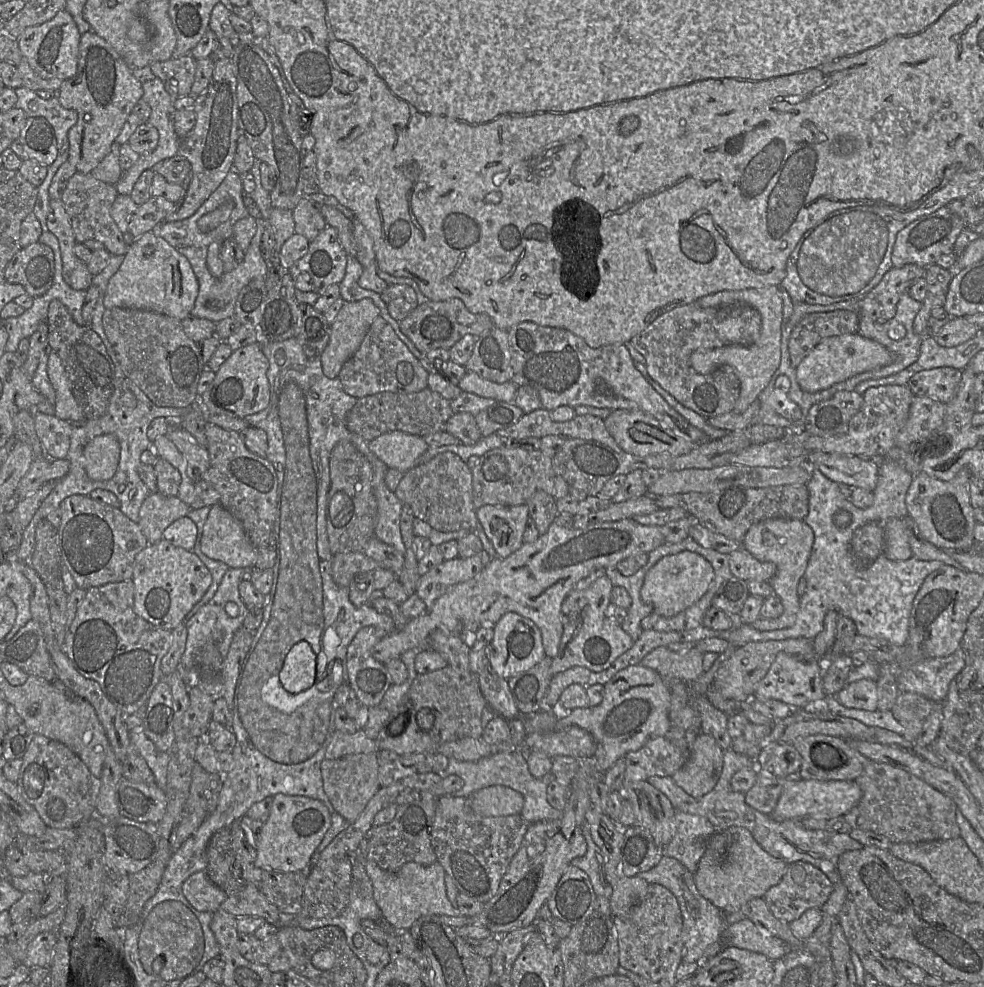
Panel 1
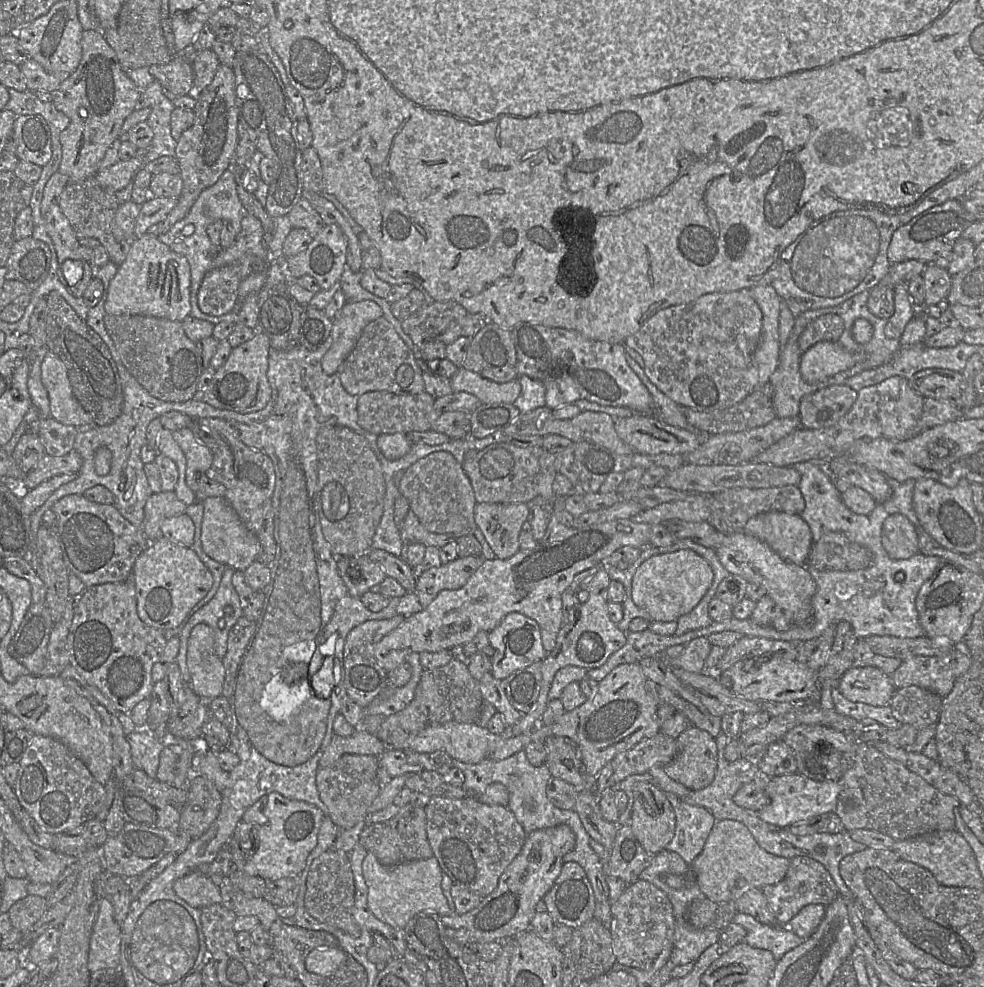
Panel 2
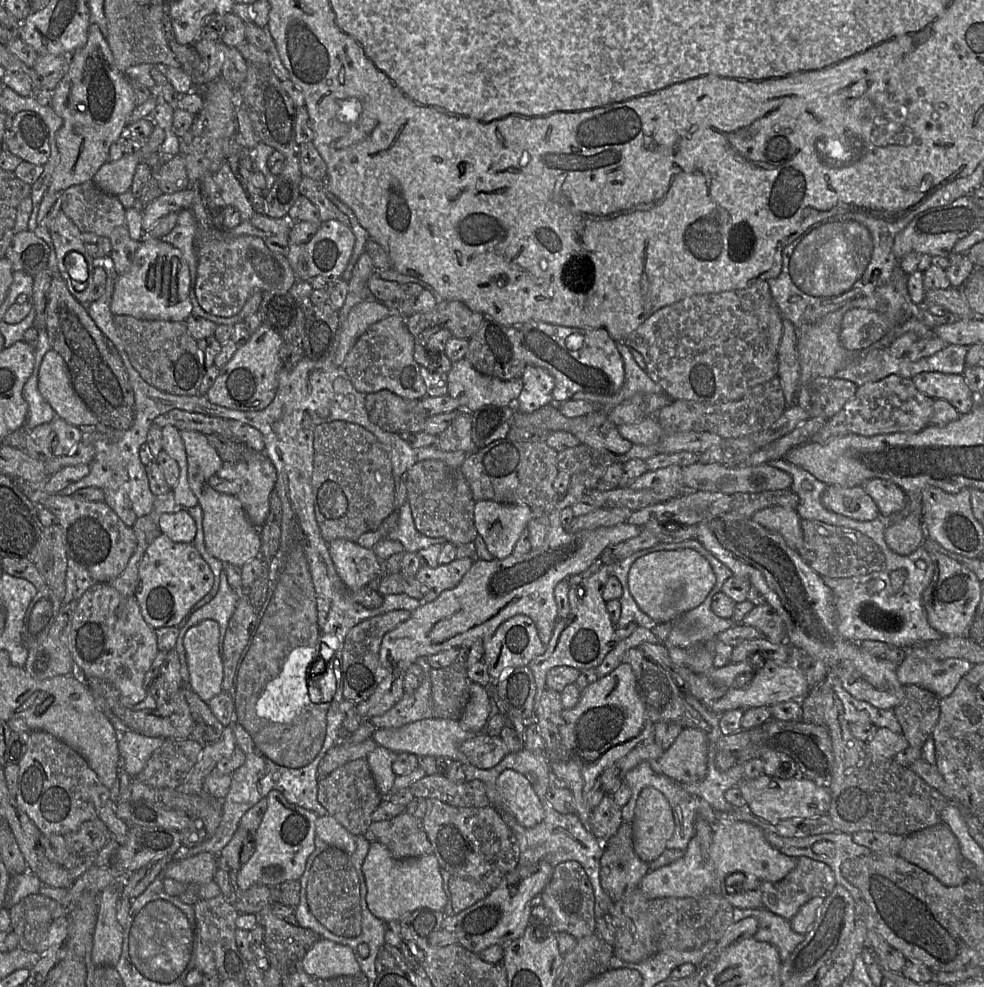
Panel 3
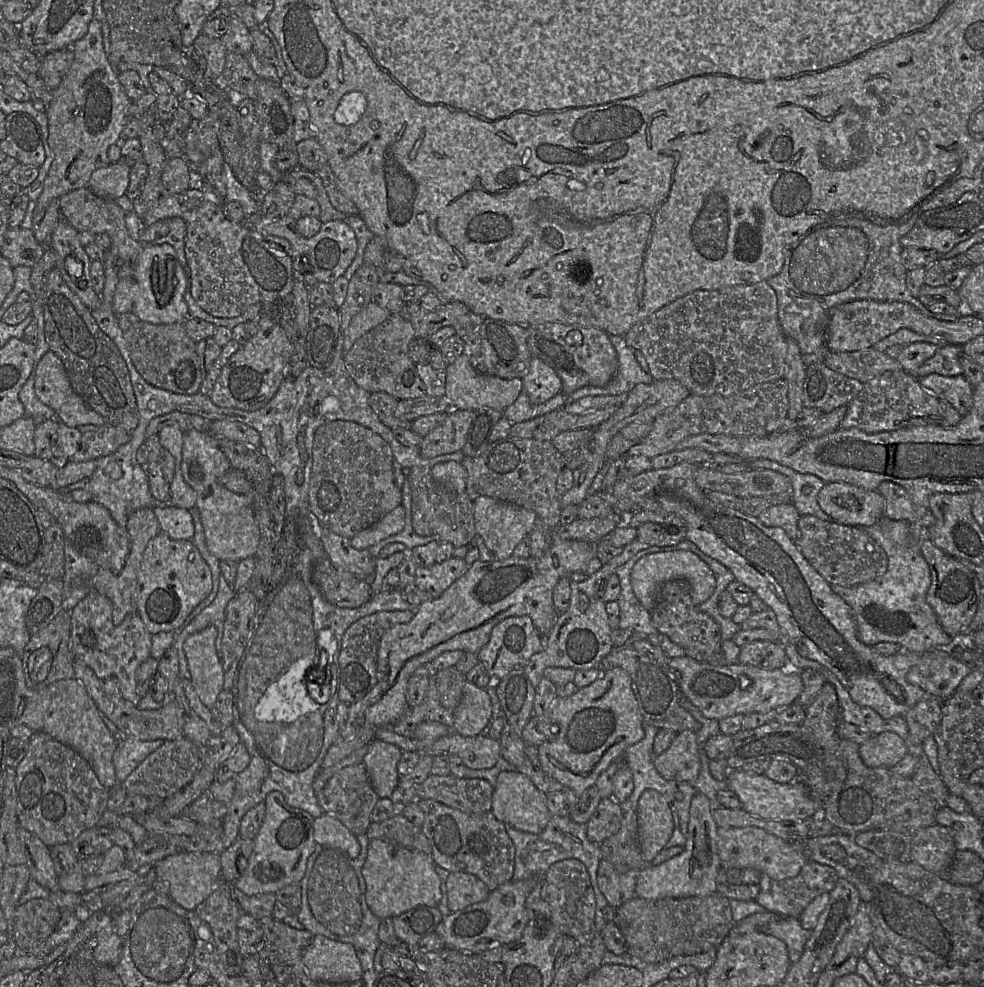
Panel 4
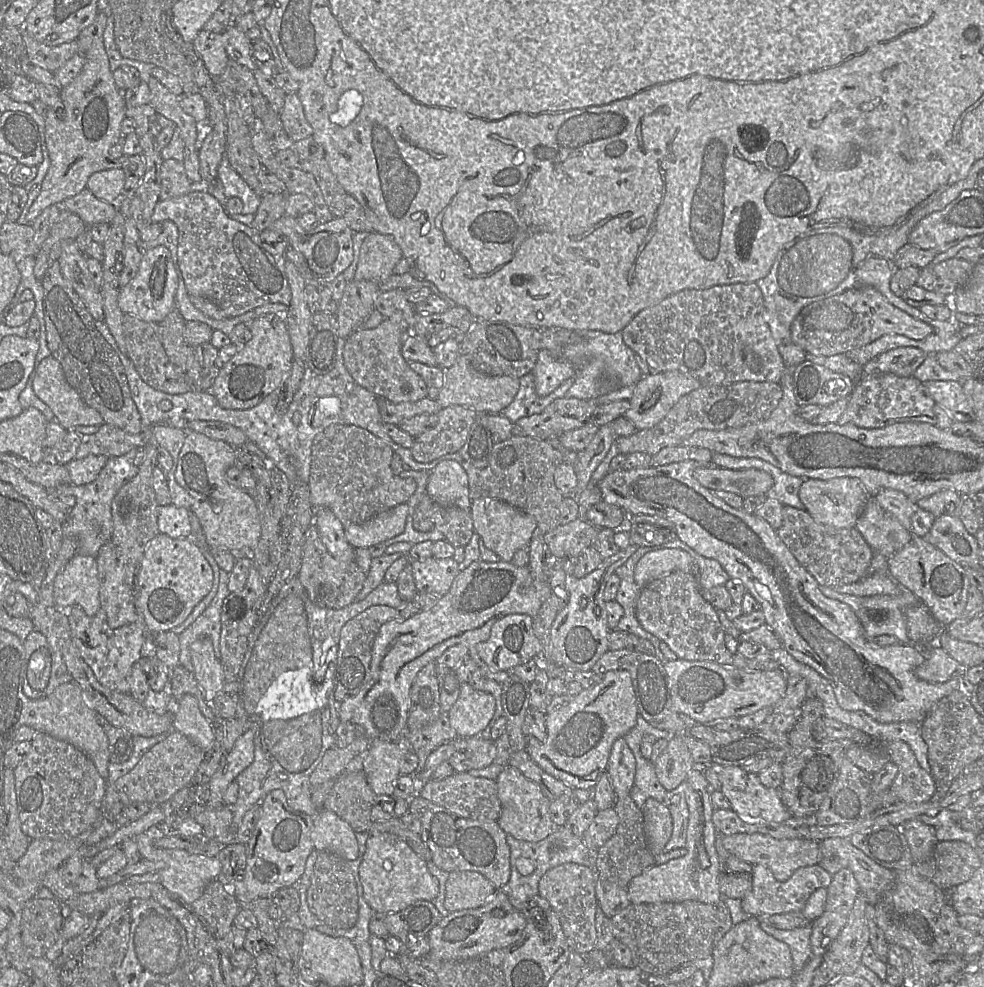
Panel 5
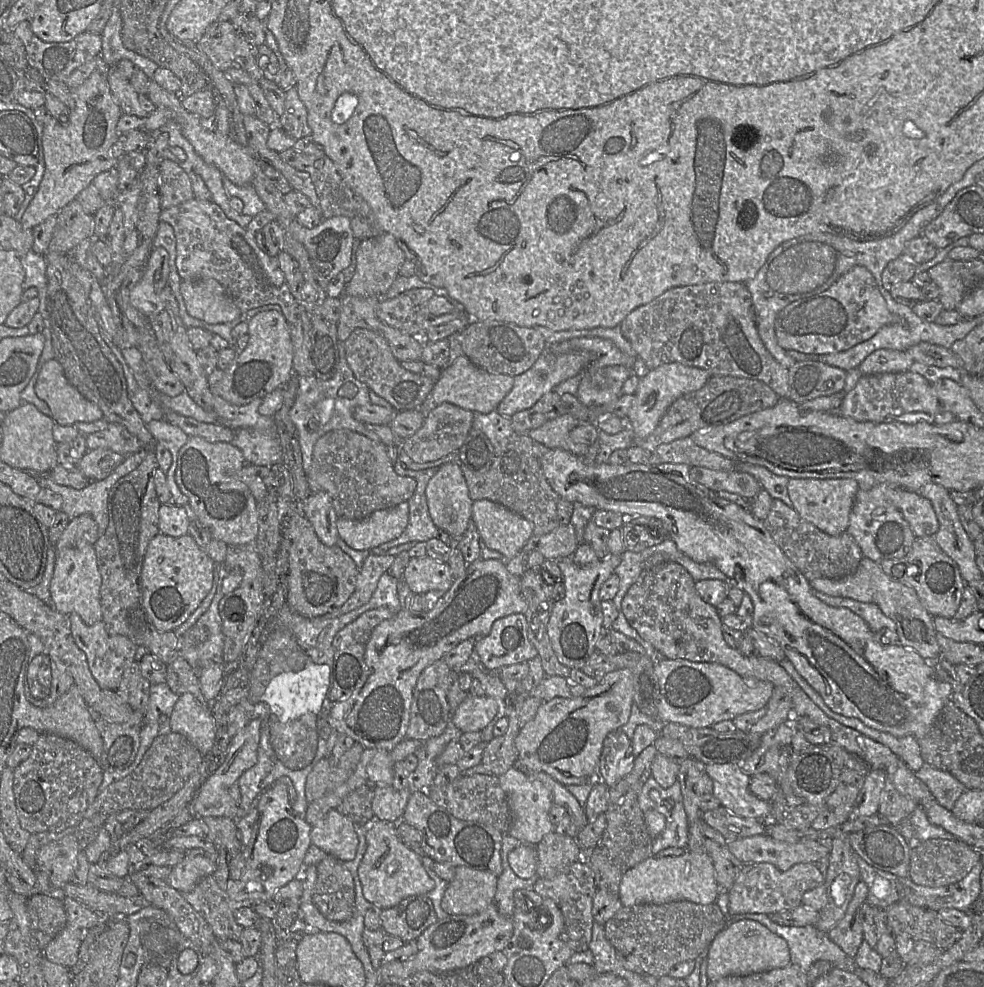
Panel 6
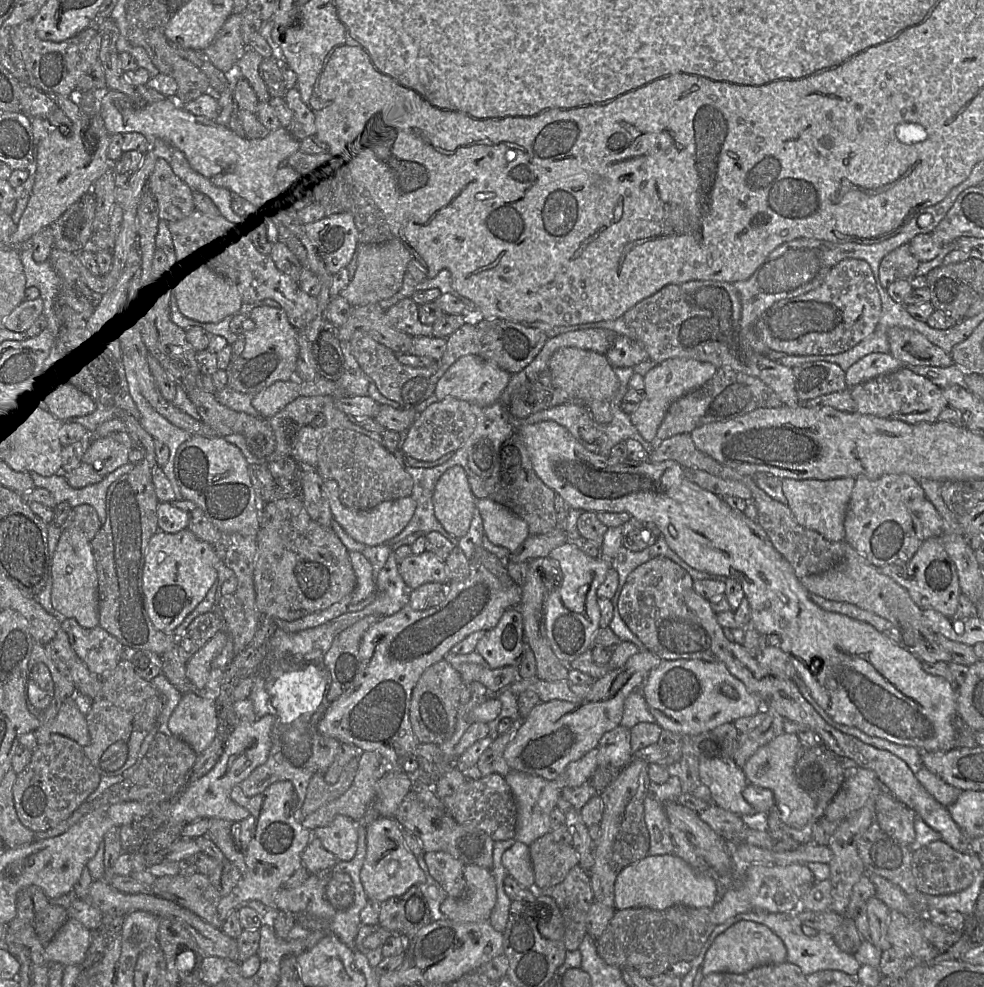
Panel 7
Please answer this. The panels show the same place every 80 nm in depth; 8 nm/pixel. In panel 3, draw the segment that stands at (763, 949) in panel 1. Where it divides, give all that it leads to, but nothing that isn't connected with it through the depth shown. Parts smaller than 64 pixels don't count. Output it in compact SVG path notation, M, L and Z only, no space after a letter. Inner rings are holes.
M764 907L759 909L733 909L734 922L739 922L748 917L754 917L758 921L758 929L753 938L775 946L782 962L805 939L805 935L792 930L790 921L770 912Z

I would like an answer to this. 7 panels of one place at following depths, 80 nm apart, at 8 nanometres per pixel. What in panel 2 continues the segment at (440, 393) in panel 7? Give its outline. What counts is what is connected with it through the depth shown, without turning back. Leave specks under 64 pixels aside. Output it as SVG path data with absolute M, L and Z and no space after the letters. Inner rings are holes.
M459 367L450 379L453 392L467 392L476 396L482 404L513 404L521 393L518 378L506 383L497 383L479 374Z

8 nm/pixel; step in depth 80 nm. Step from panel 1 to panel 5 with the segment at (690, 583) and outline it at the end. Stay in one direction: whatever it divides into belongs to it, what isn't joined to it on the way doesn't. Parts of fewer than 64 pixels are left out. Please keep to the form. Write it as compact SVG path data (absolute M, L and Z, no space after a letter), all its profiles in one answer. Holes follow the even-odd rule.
M678 548L655 550L645 554L635 566L634 580L642 589L650 581L674 571L690 573L698 582L698 566L686 551Z

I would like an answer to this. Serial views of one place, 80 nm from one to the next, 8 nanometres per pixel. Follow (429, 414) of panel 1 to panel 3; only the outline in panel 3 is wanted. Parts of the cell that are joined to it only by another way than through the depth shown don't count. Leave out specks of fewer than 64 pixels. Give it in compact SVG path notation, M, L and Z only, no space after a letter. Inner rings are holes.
M389 390L365 396L365 408L370 421L392 433L423 432L430 417L418 399L407 400Z

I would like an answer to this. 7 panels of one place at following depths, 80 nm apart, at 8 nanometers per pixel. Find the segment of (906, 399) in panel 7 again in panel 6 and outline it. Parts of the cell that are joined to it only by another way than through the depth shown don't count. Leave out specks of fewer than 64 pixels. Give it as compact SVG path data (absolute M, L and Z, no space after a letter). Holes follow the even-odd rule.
M905 371L862 376L844 397L839 414L858 422L915 424L920 421L934 423L941 406L932 384L922 375Z

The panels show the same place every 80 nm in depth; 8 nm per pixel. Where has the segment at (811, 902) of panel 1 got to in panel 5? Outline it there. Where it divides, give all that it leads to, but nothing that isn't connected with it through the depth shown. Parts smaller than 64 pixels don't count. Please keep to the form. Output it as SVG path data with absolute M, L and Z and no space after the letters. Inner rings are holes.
M816 864L798 868L788 880L780 882L773 877L770 870L765 866L753 865L751 879L751 892L741 899L741 908L752 917L760 917L802 911L814 891L820 888L826 889L830 885L832 875Z

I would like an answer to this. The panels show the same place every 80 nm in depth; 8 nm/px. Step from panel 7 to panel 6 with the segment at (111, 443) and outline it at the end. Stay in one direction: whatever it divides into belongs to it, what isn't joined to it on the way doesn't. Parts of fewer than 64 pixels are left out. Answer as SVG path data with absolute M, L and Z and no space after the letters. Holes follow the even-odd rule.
M105 448L88 450L78 462L77 468L89 481L98 481L110 475L125 457Z

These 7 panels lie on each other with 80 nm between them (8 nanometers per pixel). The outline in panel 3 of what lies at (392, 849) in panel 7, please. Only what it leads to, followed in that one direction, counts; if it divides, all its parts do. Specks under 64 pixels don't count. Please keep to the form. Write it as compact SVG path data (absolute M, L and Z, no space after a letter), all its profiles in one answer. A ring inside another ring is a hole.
M370 843L362 864L362 873L367 887L366 902L370 912L384 922L388 922L399 921L418 908L443 911L446 905L446 895L442 887L440 869L438 860L433 853L395 859L384 844Z

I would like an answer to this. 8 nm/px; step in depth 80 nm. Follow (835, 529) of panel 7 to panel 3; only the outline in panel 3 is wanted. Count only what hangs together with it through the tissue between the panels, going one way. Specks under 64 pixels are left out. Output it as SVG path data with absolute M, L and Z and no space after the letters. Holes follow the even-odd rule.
M829 485L821 501L826 509L858 521L871 521L880 514L878 506L862 486Z

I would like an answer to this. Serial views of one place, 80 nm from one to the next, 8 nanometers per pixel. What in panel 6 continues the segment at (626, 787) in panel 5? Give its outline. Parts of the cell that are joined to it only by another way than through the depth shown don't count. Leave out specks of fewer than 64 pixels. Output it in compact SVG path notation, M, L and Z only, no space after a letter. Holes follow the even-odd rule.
M621 729L609 733L603 741L599 761L601 781L608 787L617 784L632 771L635 758L631 740Z

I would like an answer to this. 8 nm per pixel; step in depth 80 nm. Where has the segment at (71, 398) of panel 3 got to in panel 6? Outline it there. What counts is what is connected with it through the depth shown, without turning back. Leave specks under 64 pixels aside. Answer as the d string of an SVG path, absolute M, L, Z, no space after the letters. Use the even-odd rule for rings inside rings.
M56 359L45 362L34 387L38 398L46 402L53 420L59 425L93 422L102 419L97 405L87 400L65 377Z

